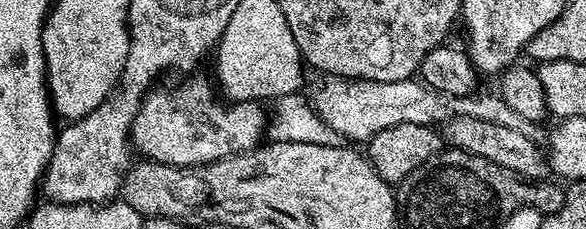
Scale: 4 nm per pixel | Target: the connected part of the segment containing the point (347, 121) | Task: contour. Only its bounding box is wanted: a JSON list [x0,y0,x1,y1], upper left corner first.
[311,75,547,141]

